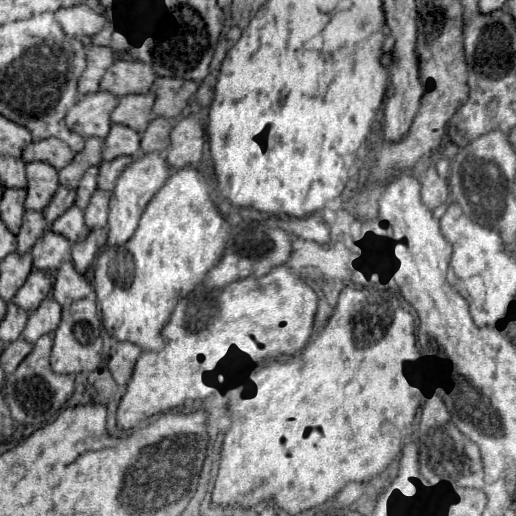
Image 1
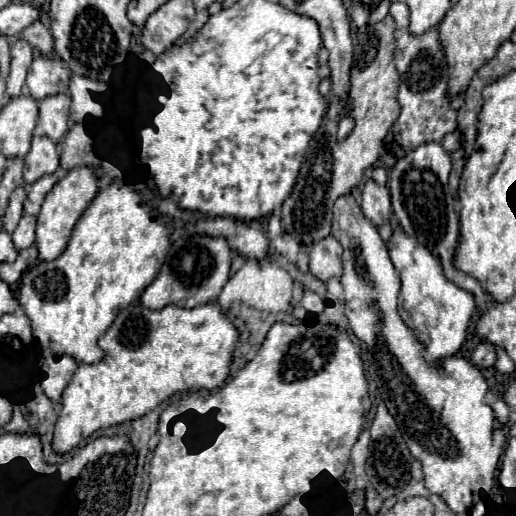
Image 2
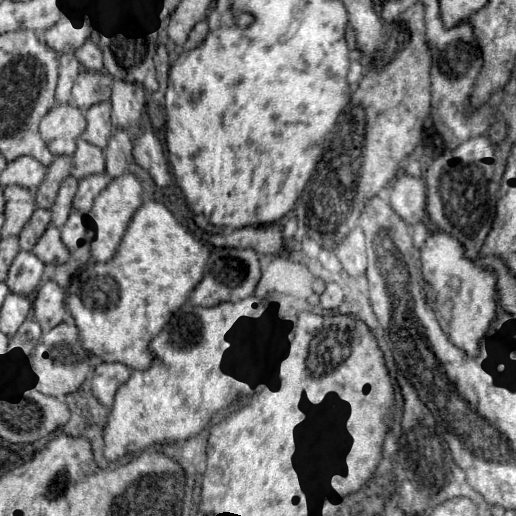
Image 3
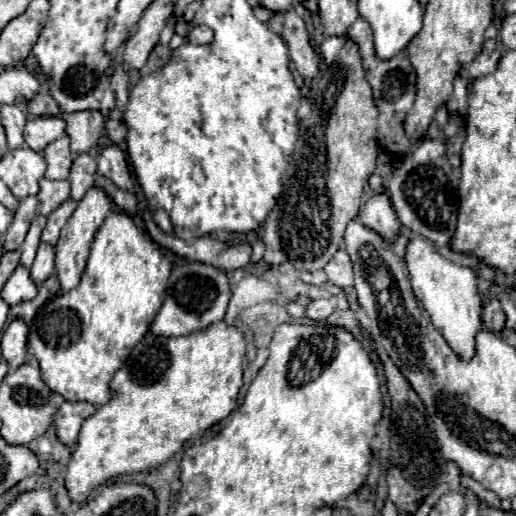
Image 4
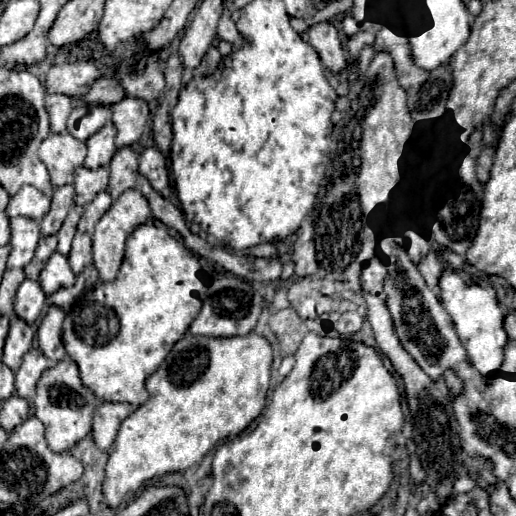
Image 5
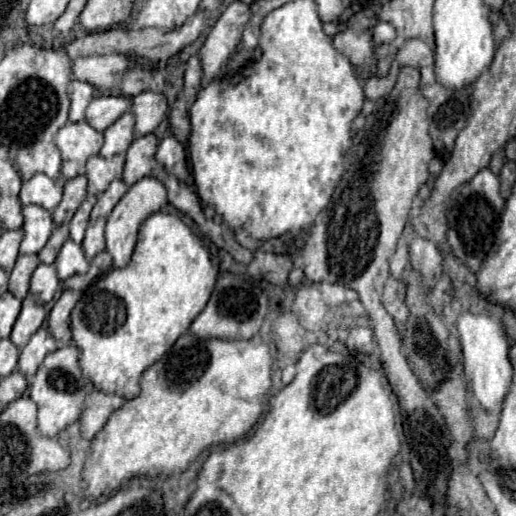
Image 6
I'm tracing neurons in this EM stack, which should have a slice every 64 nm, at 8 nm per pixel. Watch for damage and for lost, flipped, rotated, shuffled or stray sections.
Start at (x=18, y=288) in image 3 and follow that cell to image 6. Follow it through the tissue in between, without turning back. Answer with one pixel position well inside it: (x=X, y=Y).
(x=44, y=281)

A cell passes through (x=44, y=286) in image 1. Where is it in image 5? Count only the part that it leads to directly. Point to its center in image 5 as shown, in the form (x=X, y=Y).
(x=21, y=339)

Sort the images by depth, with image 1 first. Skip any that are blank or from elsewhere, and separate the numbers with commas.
1, 2, 3, 4, 5, 6

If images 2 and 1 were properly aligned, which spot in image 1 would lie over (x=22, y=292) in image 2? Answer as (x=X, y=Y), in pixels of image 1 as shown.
(x=94, y=276)

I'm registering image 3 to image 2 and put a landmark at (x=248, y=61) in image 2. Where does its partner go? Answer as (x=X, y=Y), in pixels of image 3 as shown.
(x=274, y=34)

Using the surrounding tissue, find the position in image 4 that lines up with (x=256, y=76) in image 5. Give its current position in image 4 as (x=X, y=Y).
(x=214, y=67)

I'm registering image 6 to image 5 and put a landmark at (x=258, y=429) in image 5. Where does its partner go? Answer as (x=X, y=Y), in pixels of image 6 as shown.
(x=256, y=435)

